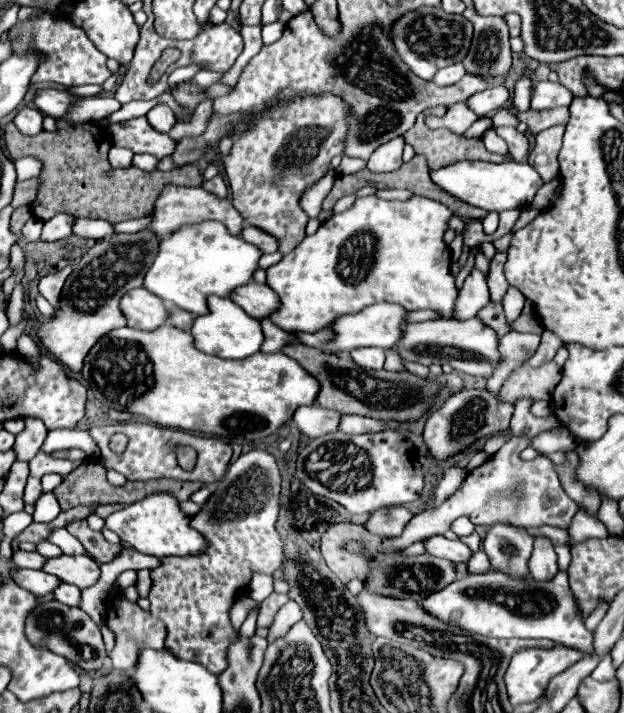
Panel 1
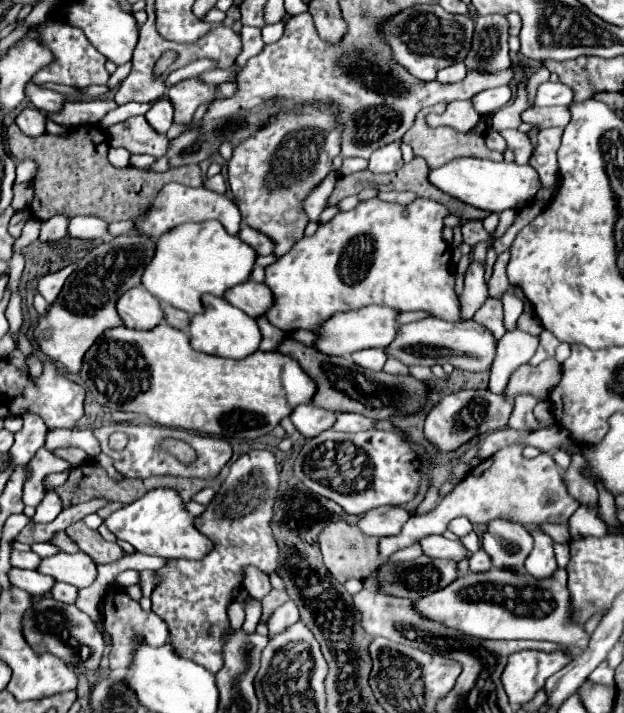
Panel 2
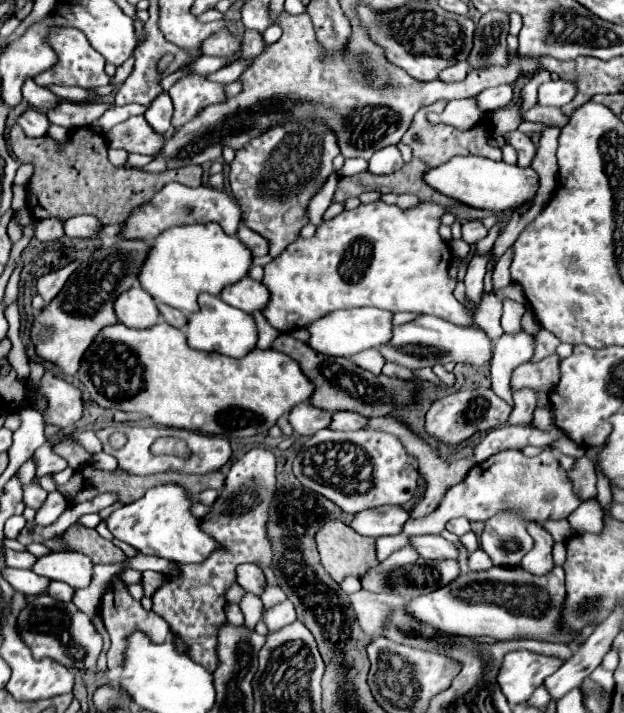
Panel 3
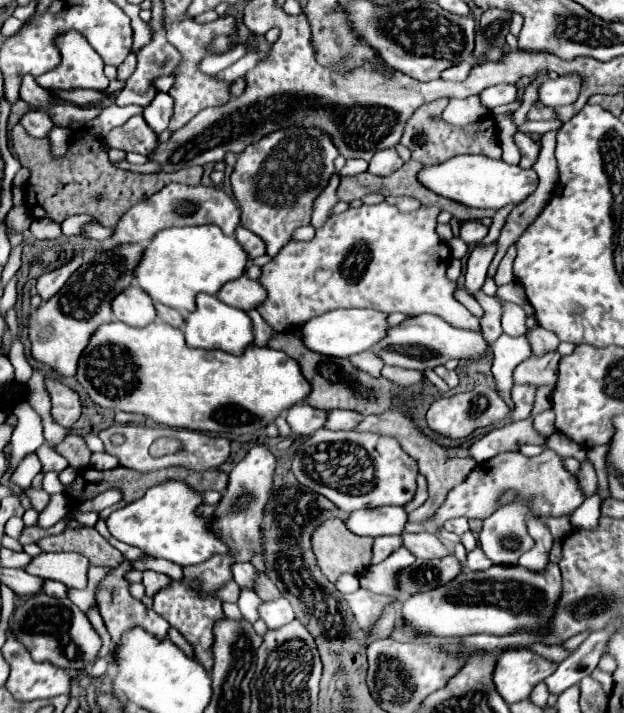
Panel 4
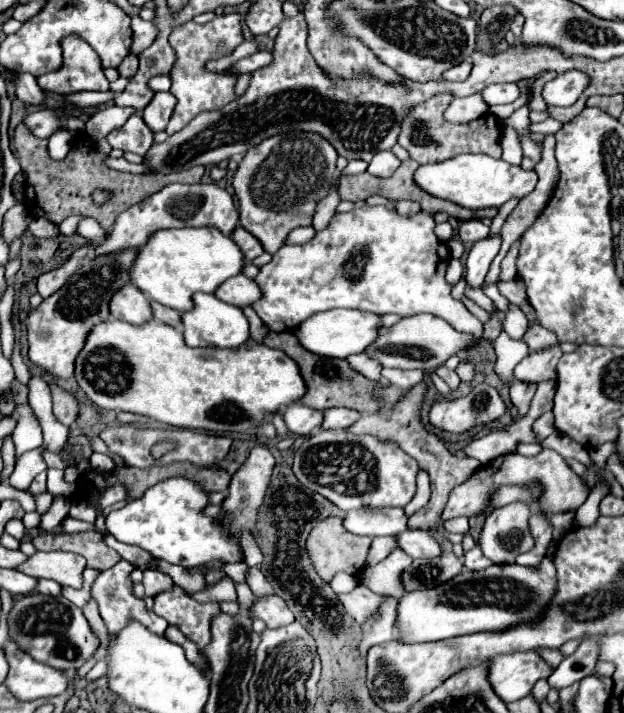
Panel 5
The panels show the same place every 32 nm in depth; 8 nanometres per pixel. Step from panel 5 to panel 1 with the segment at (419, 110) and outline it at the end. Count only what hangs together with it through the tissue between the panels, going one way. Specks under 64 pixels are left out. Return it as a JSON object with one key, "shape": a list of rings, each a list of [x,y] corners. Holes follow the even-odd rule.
{"shape":[[[430,108],[424,110],[416,124],[404,134],[406,142],[414,146],[416,154],[424,154],[428,158],[430,170],[440,170],[452,162],[460,160],[486,160],[486,162],[502,162],[504,156],[492,154],[484,148],[482,140],[466,140],[464,136],[452,134],[444,128],[430,130],[426,126],[428,114],[446,114],[444,108]]]}

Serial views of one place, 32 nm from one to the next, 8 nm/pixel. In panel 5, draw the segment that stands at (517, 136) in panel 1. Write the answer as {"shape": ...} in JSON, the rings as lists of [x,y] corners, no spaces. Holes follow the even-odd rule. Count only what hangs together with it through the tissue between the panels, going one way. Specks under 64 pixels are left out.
{"shape":[[[518,136],[520,138],[520,146],[522,146],[522,152],[524,152],[524,158],[522,158],[522,168],[524,170],[534,170],[536,166],[536,160],[540,160],[540,154],[542,154],[542,148],[540,144],[536,144],[530,136]]]}

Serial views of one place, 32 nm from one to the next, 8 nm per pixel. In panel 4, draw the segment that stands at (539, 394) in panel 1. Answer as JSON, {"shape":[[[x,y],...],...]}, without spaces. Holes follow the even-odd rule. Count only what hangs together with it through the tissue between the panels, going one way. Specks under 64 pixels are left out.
{"shape":[[[550,352],[542,358],[530,356],[514,370],[514,384],[528,384],[528,386],[554,386],[558,380],[558,362],[560,354]]]}

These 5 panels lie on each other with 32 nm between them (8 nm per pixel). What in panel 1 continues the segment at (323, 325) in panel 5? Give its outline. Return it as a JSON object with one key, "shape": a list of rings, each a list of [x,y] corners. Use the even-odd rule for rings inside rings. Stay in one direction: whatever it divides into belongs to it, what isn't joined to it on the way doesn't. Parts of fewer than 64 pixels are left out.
{"shape":[[[380,302],[380,304],[372,304],[368,308],[364,308],[358,314],[350,314],[350,316],[342,316],[334,322],[332,330],[336,332],[334,342],[324,344],[324,352],[336,352],[336,350],[354,350],[354,348],[362,348],[362,346],[378,346],[378,348],[390,348],[394,346],[400,336],[404,334],[404,324],[408,318],[408,310],[400,308],[400,304],[392,304],[392,302]]]}

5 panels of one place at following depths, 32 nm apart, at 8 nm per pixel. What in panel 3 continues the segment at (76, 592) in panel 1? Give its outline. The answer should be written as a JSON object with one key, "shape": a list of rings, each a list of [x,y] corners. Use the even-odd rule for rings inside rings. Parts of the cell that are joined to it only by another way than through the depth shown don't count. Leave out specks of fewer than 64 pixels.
{"shape":[[[52,582],[50,588],[48,588],[48,594],[56,600],[62,600],[62,602],[72,602],[72,596],[74,596],[74,588],[64,584],[64,582]]]}

